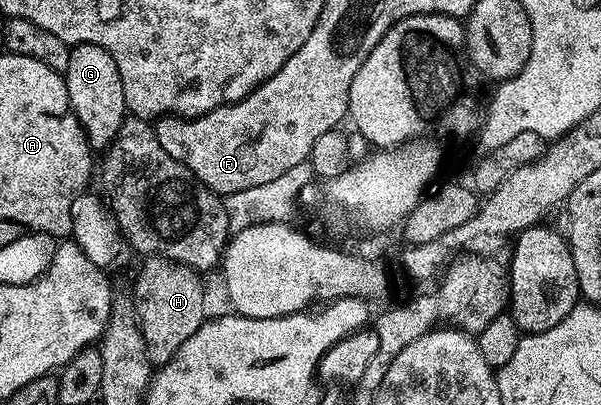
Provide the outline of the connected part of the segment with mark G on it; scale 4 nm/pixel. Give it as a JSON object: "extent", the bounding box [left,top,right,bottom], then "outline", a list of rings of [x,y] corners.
{"extent":[63,44,127,152],"outline":[[[79,44],[69,51],[67,68],[63,72],[67,84],[67,96],[90,146],[101,152],[113,145],[119,128],[127,117],[123,80],[119,80],[119,68],[111,60],[111,52],[95,44]]]}

